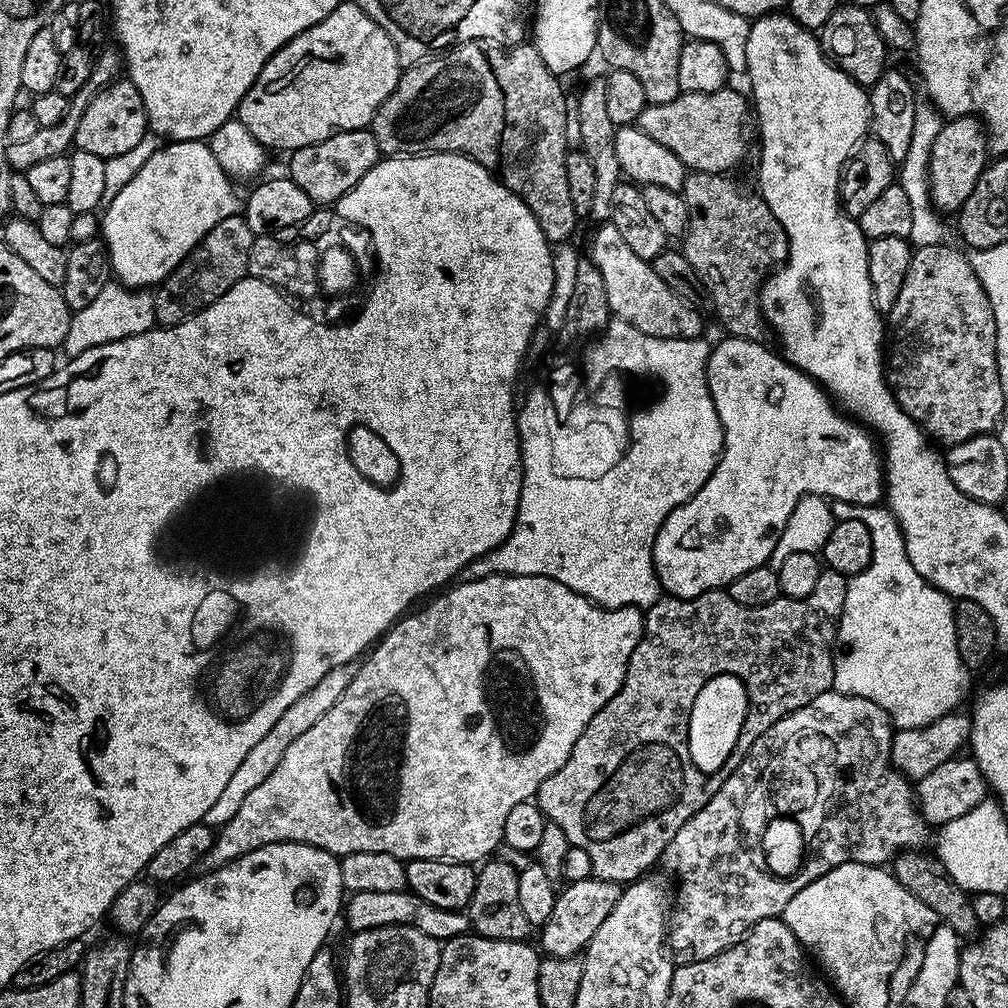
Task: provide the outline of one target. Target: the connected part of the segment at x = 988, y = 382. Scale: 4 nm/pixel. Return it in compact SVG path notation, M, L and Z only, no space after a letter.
M947 242L919 245L913 251L912 261L906 270L906 282L902 282L902 290L898 293L898 302L894 302L894 306L886 314L886 332L890 337L890 343L886 348L888 386L896 395L896 401L902 406L902 410L906 410L906 414L910 414L910 418L914 418L933 441L941 440L944 446L951 446L958 442L966 442L975 436L991 433L997 427L998 421L1001 419L999 416L1004 412L1006 393L1002 390L1000 371L996 361L996 319L990 298L986 294L982 282L978 282L972 269L972 261L967 255L963 256L958 249L951 248Z

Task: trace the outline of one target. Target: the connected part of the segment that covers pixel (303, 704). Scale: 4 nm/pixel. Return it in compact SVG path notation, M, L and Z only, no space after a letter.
M355 663L339 664L334 670L330 670L330 674L326 674L326 678L322 678L322 682L318 682L313 688L306 690L306 694L302 694L302 698L298 698L298 702L294 702L294 706L288 706L285 713L282 714L282 718L278 718L278 722L274 722L274 726L270 726L270 734L266 734L266 738L262 738L262 742L254 745L254 750L250 750L250 754L246 754L246 758L242 758L238 770L234 770L230 782L222 789L222 795L214 801L214 806L210 806L210 810L206 810L203 823L222 826L226 822L230 822L230 818L234 818L234 814L238 814L243 800L261 782L266 782L266 778L270 778L270 773L277 768L278 762L282 762L282 757L290 745L302 734L306 734L306 730L310 730L310 726L314 726L314 722L318 722L318 718L322 718L322 714L326 714L326 710L330 710L330 706L334 706L334 702L338 702L338 698L342 698L346 686L350 686L350 682L354 678L356 670Z

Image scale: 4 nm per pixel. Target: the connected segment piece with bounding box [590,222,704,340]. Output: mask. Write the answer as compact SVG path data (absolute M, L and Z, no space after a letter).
M604 222L592 236L592 253L590 259L598 266L598 274L602 274L602 282L606 284L606 302L608 311L615 319L624 320L630 326L642 330L642 334L650 334L663 340L695 340L701 335L704 320L684 301L685 297L676 292L658 274L654 274L649 261L638 258L626 242L622 242L622 234L614 230L611 222Z

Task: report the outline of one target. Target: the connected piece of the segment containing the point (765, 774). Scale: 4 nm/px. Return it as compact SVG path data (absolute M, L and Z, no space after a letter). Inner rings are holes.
M835 690L818 694L818 698L814 698L806 706L774 722L774 726L770 726L770 730L766 730L766 734L762 734L762 738L758 738L754 746L750 746L744 761L736 767L734 774L730 774L730 778L726 778L726 782L722 782L722 786L712 795L710 802L706 802L706 806L702 806L702 810L698 810L698 814L694 814L694 818L690 818L686 826L682 826L682 830L678 830L678 834L674 834L674 838L666 846L662 865L664 864L666 871L673 872L677 882L680 883L680 889L677 887L674 892L674 907L670 912L666 937L666 944L671 955L681 956L679 959L684 962L714 958L719 952L724 952L738 943L760 920L771 916L779 917L784 911L786 902L790 902L790 898L794 898L798 890L822 878L822 874L826 874L830 869L846 863L884 866L895 860L902 852L923 849L924 843L928 840L930 825L920 815L913 785L892 764L893 735L892 719L886 714L886 710L882 710L882 706L866 698L843 696ZM764 836L788 836L789 842L796 844L794 862L785 872L774 864L768 854L768 844L764 841Z

